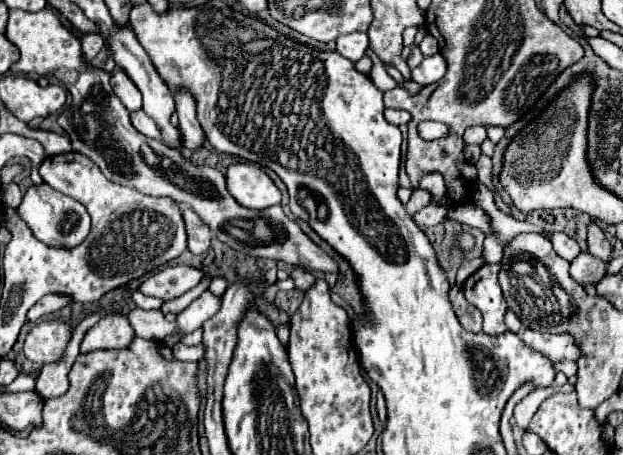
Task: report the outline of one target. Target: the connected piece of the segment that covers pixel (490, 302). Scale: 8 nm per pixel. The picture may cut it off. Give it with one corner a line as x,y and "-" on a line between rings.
487,263
479,271
475,271
463,285
467,301
483,313
483,331
487,335
501,335
507,331
503,317
509,307
499,289
499,269
499,265

